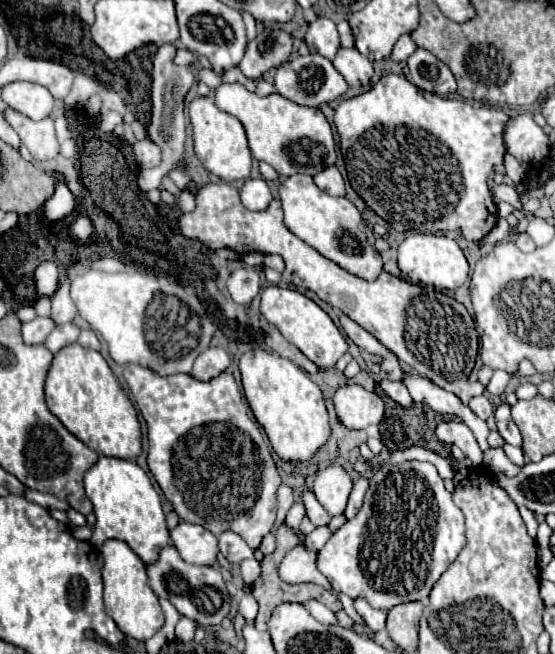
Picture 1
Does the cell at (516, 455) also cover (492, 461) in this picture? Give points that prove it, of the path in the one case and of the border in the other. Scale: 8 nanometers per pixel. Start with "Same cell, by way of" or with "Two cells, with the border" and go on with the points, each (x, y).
Two cells, with the border (502, 447), (503, 451), (505, 452), (505, 455), (513, 463), (515, 463), (515, 465), (522, 467)

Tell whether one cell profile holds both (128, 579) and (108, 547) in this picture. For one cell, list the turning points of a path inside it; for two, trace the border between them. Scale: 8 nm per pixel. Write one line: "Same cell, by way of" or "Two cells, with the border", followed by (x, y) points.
Same cell, by way of (122, 552)

